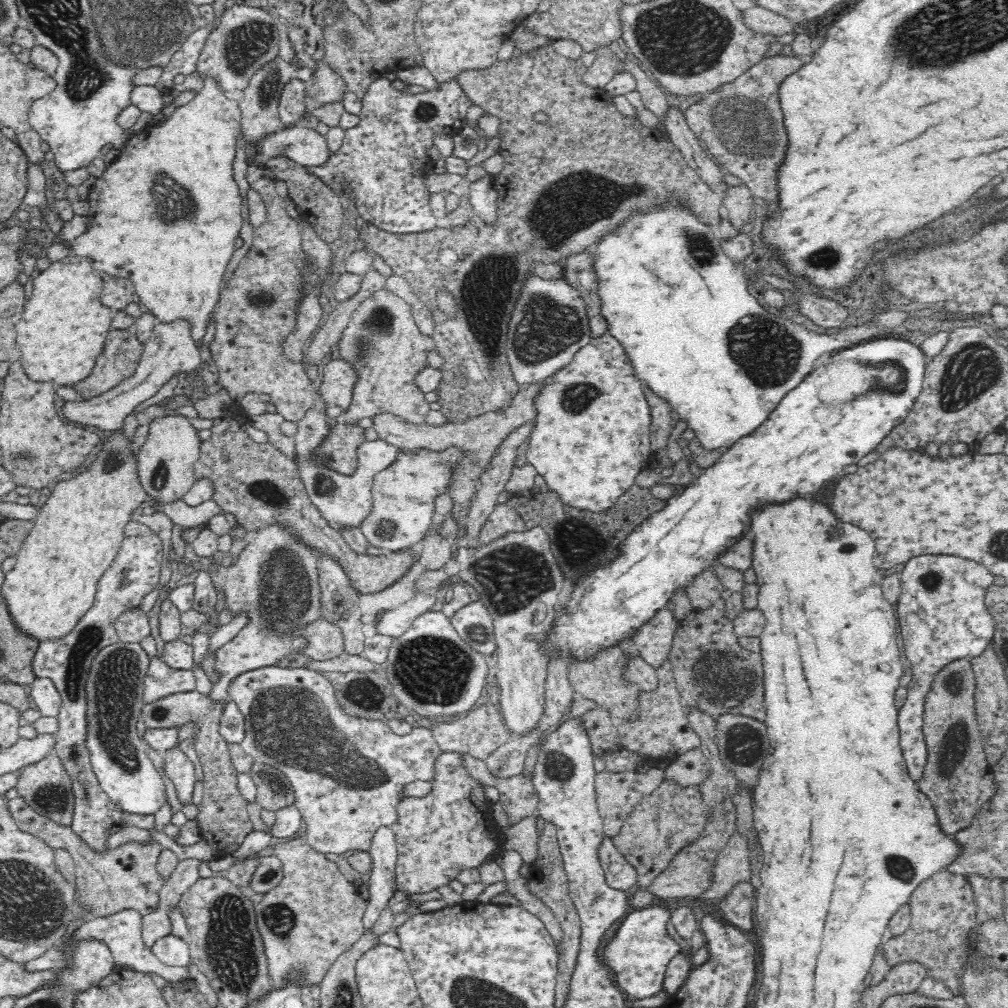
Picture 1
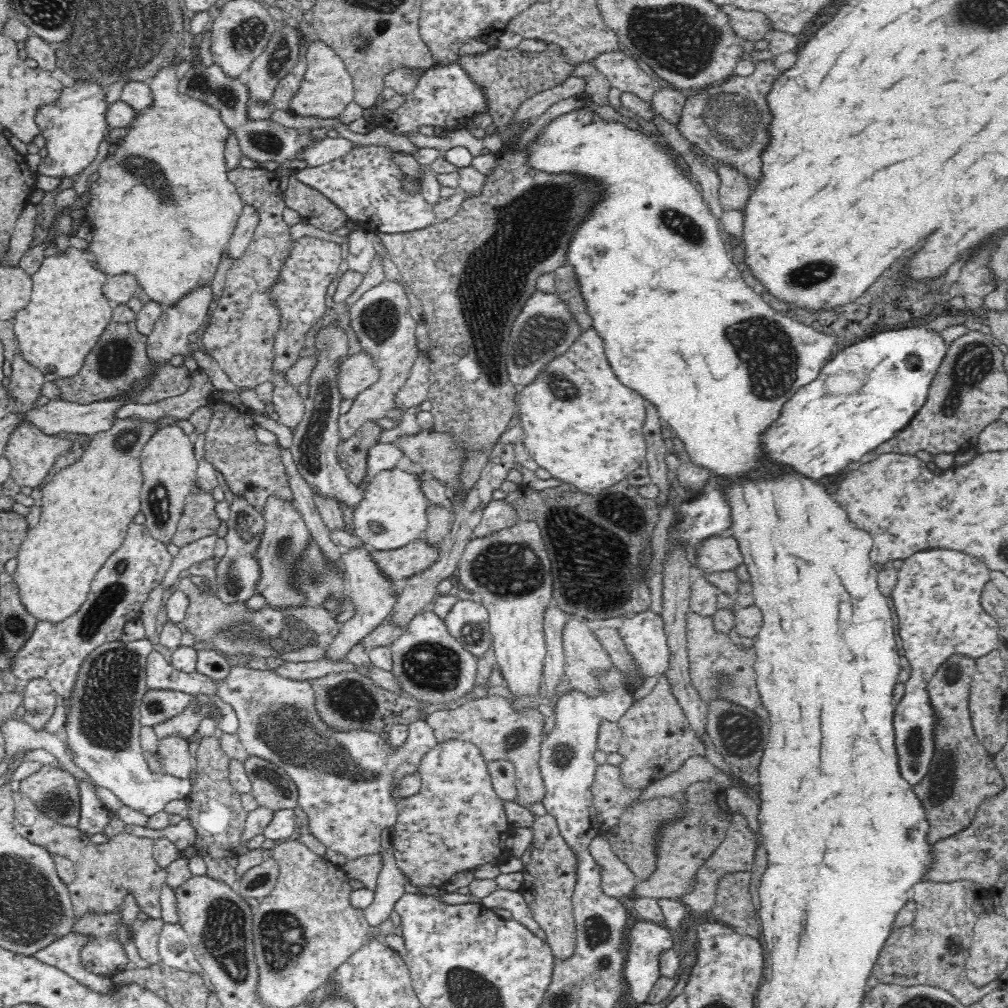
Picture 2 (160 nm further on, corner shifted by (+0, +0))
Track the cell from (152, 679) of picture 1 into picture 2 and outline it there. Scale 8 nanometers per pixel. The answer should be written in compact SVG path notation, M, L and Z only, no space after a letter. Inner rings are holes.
M153 651L146 664L146 686L148 690L172 690L187 692L193 696L206 694L207 696L220 695L220 699L232 705L238 715L238 736L250 758L267 760L276 767L283 768L289 778L297 787L297 806L308 818L309 833L322 842L326 849L346 856L348 860L356 860L360 856L379 854L380 833L388 827L394 826L398 820L398 801L392 796L394 786L402 782L404 776L420 773L420 762L424 756L436 748L437 740L433 730L425 720L414 720L407 722L409 733L406 740L399 745L392 745L389 738L382 738L379 731L368 731L366 729L350 729L338 731L332 729L320 715L316 707L316 691L314 685L308 680L294 680L284 677L275 670L256 670L248 667L232 667L224 682L214 682L207 675L192 672L184 672L174 668L160 652ZM336 748L346 748L354 762L360 764L360 768L366 768L370 772L378 772L376 780L370 782L350 782L348 778L338 778L324 774L324 770L318 770L312 758L324 758L324 754L340 754Z

